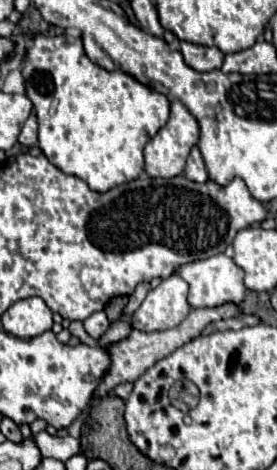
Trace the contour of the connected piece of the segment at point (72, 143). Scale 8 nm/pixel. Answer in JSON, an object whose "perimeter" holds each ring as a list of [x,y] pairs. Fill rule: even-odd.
{"perimeter":[[[42,31],[34,33],[32,45],[26,49],[22,63],[22,77],[26,85],[26,95],[34,103],[40,133],[38,145],[52,165],[68,175],[82,179],[92,191],[108,191],[112,187],[124,185],[136,179],[144,169],[142,149],[144,145],[166,125],[170,103],[166,95],[156,93],[148,85],[142,85],[132,75],[114,69],[102,69],[98,63],[86,57],[82,39],[56,33],[46,35]]]}

